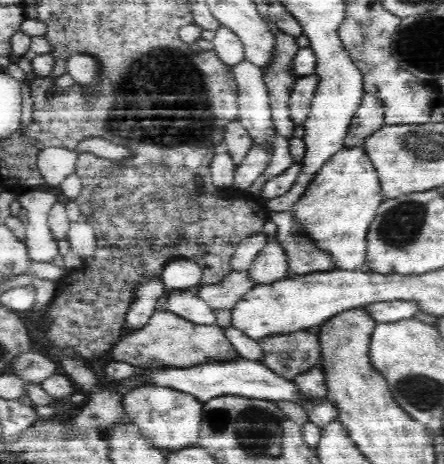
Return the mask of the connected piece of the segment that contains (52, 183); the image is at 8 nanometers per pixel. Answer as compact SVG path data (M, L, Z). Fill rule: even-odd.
M50 146L40 151L37 169L40 169L43 186L57 192L58 186L69 174L75 174L77 150Z

